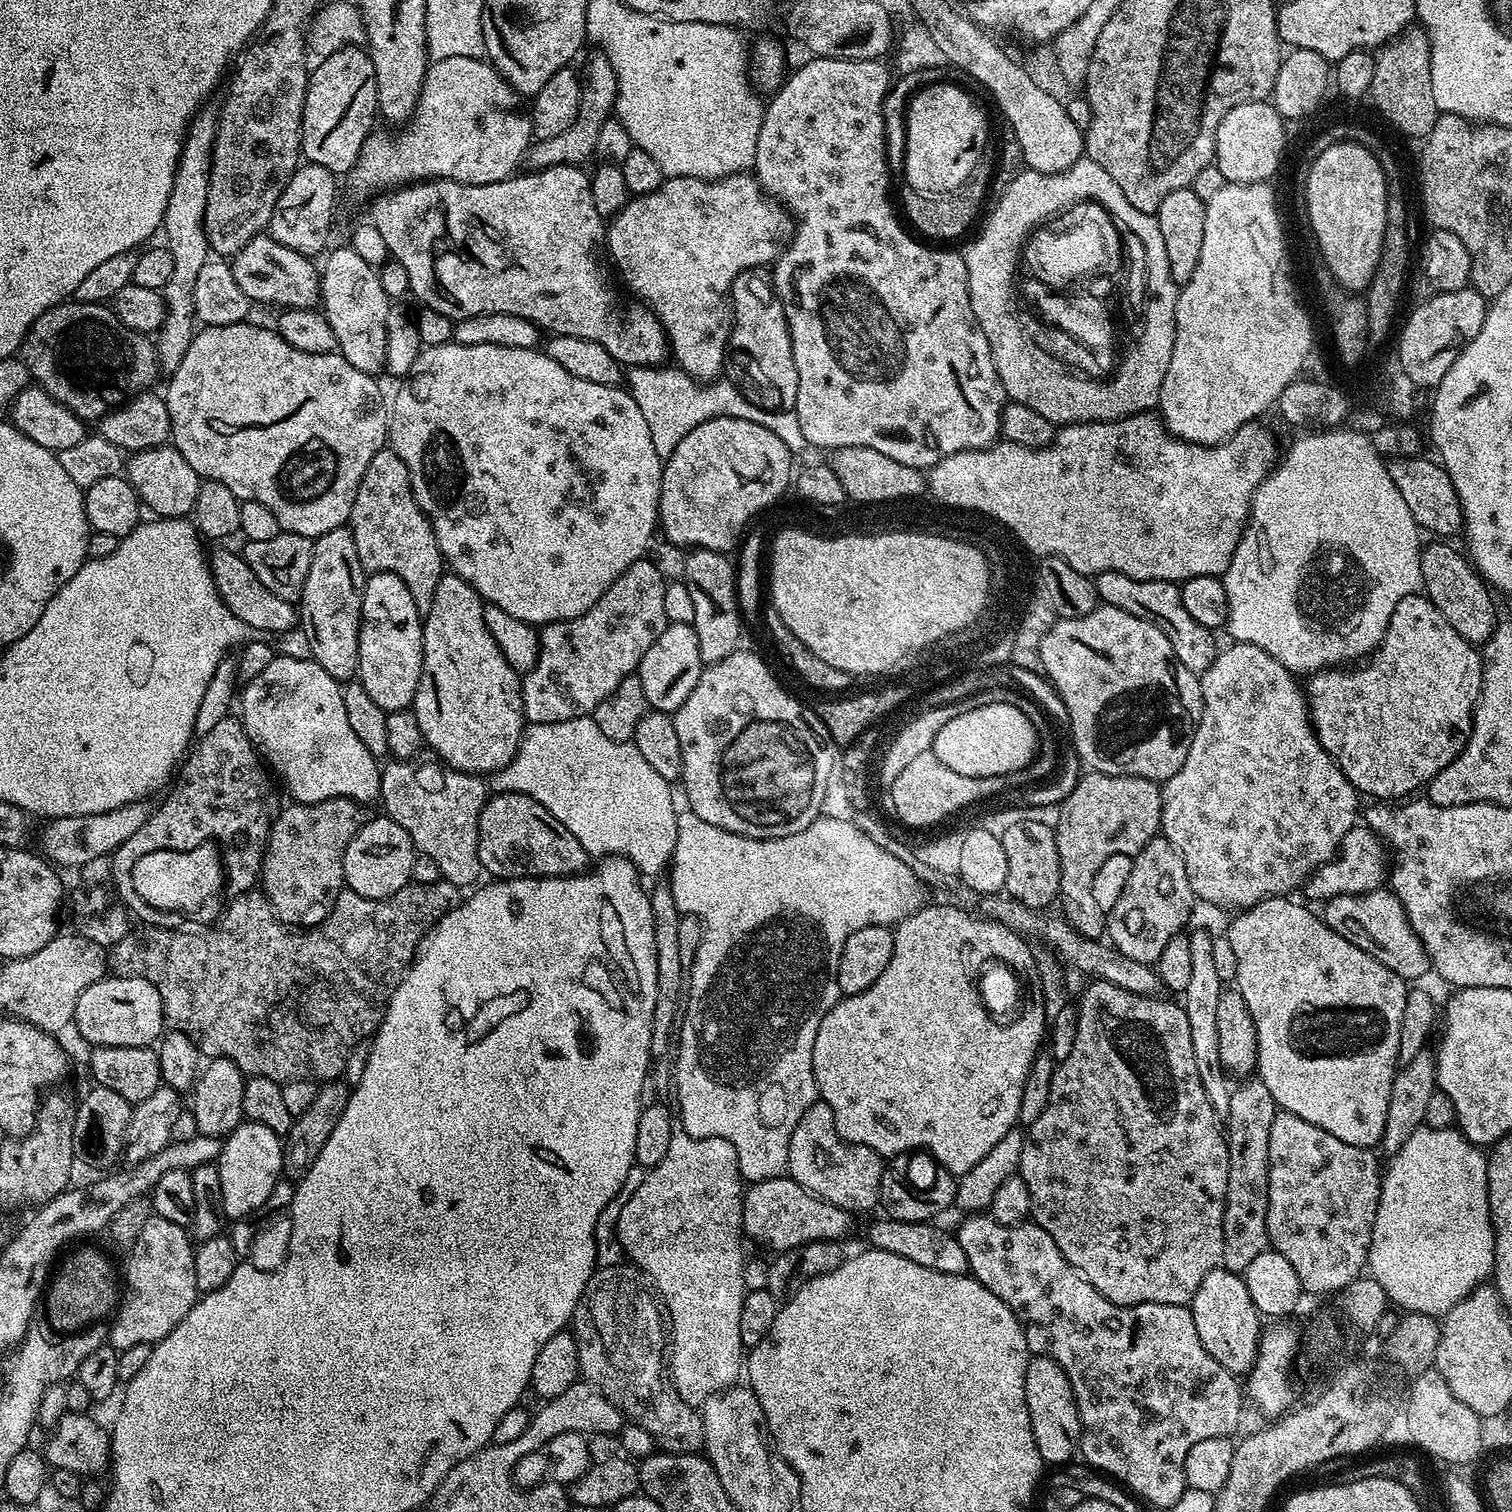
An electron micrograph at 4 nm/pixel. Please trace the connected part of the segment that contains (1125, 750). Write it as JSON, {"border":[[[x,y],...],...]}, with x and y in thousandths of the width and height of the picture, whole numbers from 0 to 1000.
{"border":[[[730,399],[716,408],[699,409],[689,422],[688,431],[690,446],[693,446],[706,470],[709,492],[722,510],[769,517],[782,509],[795,475],[795,454],[793,446],[779,438],[776,427],[766,414]]]}

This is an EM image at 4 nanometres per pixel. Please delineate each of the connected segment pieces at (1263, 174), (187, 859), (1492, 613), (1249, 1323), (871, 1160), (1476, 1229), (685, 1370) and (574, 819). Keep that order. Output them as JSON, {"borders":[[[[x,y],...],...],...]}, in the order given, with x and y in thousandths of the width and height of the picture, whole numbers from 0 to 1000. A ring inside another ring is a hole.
{"borders":[[[[830,66],[816,70],[806,83],[804,103],[806,110],[813,122],[835,122],[844,114],[844,106],[849,103],[851,81],[841,67]]],[[[136,557],[128,560],[122,563],[116,563],[115,562],[104,562],[99,565],[94,565],[91,570],[89,570],[87,576],[89,581],[89,589],[91,589],[91,594],[99,599],[102,599],[106,603],[116,604],[116,603],[130,603],[132,601],[135,601],[146,590],[146,587],[149,587],[148,569],[147,563],[142,558]]],[[[958,358],[950,359],[952,360],[942,359],[939,363],[941,394],[944,394],[945,398],[950,401],[951,406],[954,406],[954,409],[956,409],[956,411],[959,411],[959,414],[962,414],[962,417],[964,417],[964,419],[967,419],[967,422],[970,422],[970,425],[981,427],[988,419],[991,412],[989,399],[987,397],[987,390],[985,388],[981,382],[976,378],[973,370],[966,363],[966,366],[964,363],[960,362]]],[[[806,838],[795,847],[792,856],[787,863],[790,879],[795,889],[807,903],[813,906],[815,909],[825,909],[831,899],[832,886],[835,880],[835,873],[827,860],[826,854],[821,843],[814,839]]],[[[544,729],[536,730],[530,737],[528,745],[525,745],[525,750],[522,753],[521,759],[521,774],[521,777],[529,783],[533,788],[541,792],[542,794],[549,795],[555,799],[559,799],[560,802],[568,803],[578,800],[582,795],[582,782],[585,776],[585,768],[578,761],[575,761],[569,757],[560,757],[553,749],[552,737],[549,731]]],[[[940,745],[930,753],[928,758],[919,767],[921,768],[917,770],[914,775],[913,797],[909,806],[903,839],[906,844],[911,847],[911,851],[914,851],[919,860],[921,863],[923,862],[925,864],[929,865],[926,866],[931,869],[943,869],[952,872],[956,868],[958,868],[962,862],[967,861],[978,849],[982,849],[987,843],[989,837],[989,814],[987,812],[987,804],[984,794],[984,765],[962,745],[945,746]]],[[[449,742],[446,743],[446,750],[443,750],[443,761],[440,761],[440,766],[435,769],[435,771],[428,773],[425,784],[419,787],[418,791],[415,792],[411,798],[411,803],[409,803],[407,806],[407,817],[411,821],[413,830],[420,838],[423,839],[429,847],[431,847],[438,864],[440,866],[441,872],[443,874],[443,909],[444,915],[447,917],[447,921],[458,930],[465,929],[469,923],[473,921],[479,921],[490,912],[491,903],[493,901],[492,884],[489,882],[489,875],[492,873],[492,866],[493,866],[493,855],[491,848],[491,840],[493,835],[492,831],[492,823],[493,818],[492,816],[492,806],[491,800],[492,800],[492,789],[493,788],[493,781],[489,776],[488,771],[488,763],[480,753],[459,753],[452,749],[452,745]]],[[[383,474],[377,478],[361,478],[360,479],[351,479],[344,489],[344,495],[341,497],[341,501],[339,502],[339,505],[327,511],[327,516],[328,516],[329,522],[331,524],[345,524],[353,528],[353,530],[361,533],[361,536],[364,536],[364,538],[366,538],[366,541],[369,541],[369,544],[372,544],[372,546],[374,546],[374,549],[377,549],[377,552],[380,552],[380,554],[382,554],[382,557],[385,557],[390,567],[413,566],[426,581],[434,579],[438,574],[440,576],[444,572],[444,565],[448,557],[448,544],[447,543],[448,534],[447,534],[446,530],[444,530],[445,519],[428,505],[427,501],[425,501],[425,499],[422,499],[420,492],[417,491],[409,492],[401,488],[401,485],[398,485],[398,483],[396,483],[396,480],[392,477],[391,474]]]]}

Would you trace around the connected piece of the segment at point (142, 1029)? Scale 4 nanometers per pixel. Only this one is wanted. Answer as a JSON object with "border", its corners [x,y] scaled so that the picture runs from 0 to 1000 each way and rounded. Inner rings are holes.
{"border":[[[69,645],[69,647],[62,649],[62,652],[57,652],[50,663],[49,680],[53,682],[54,687],[58,692],[91,692],[97,693],[106,688],[110,680],[107,660],[104,655],[99,649],[91,646]]]}

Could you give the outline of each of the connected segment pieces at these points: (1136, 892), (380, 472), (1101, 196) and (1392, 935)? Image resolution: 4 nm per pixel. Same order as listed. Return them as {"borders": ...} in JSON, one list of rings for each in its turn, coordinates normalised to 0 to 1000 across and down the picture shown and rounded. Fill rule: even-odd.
{"borders":[[[[763,554],[755,563],[751,564],[749,569],[751,569],[746,577],[746,583],[735,603],[734,601],[732,604],[731,619],[735,626],[745,631],[745,634],[750,634],[752,639],[762,639],[766,631],[769,631],[769,626],[784,616],[783,610],[788,606],[790,593],[784,581],[784,573],[773,556]]],[[[259,296],[251,296],[250,300],[245,303],[245,308],[242,308],[242,313],[239,313],[234,335],[230,341],[229,349],[233,351],[234,364],[241,379],[263,380],[263,382],[269,385],[269,390],[271,390],[278,408],[282,407],[287,398],[287,390],[290,390],[290,385],[295,380],[295,374],[286,346],[272,326],[269,306],[263,303]]],[[[715,104],[710,107],[705,112],[700,115],[692,115],[691,114],[675,113],[663,128],[658,130],[659,136],[653,143],[649,153],[646,153],[644,158],[657,163],[665,163],[671,158],[682,156],[683,153],[688,148],[690,148],[696,143],[700,143],[711,135],[724,134],[728,135],[730,138],[737,142],[743,131],[742,126],[726,107]]],[[[920,589],[899,591],[897,593],[888,591],[875,596],[874,607],[882,618],[888,618],[890,623],[896,623],[898,628],[903,628],[914,639],[922,642],[930,649],[937,649],[938,646],[946,643],[946,636],[938,618],[933,612],[930,607],[930,602],[927,597]]]]}

